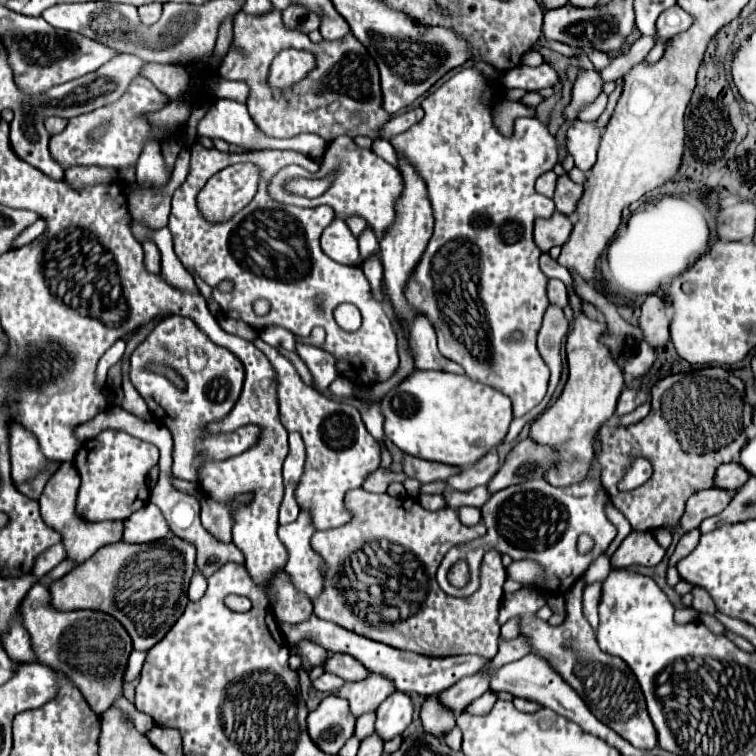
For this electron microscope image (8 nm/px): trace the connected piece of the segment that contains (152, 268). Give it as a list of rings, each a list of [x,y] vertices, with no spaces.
[[[144,242],[142,246],[144,246],[144,264],[146,264],[146,270],[158,274],[160,272],[160,252],[158,252],[156,244],[154,242]]]

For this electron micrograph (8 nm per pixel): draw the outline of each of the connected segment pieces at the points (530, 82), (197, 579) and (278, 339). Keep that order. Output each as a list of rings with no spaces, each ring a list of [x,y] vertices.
[[[542,64],[536,68],[530,66],[518,66],[514,70],[508,70],[504,76],[506,88],[524,88],[524,90],[540,90],[550,88],[558,80],[558,72],[550,64]]]
[[[194,572],[192,580],[190,580],[190,588],[188,588],[188,598],[192,602],[196,602],[204,596],[204,592],[206,592],[206,578],[200,572]]]
[[[266,326],[260,332],[260,338],[270,346],[282,346],[286,350],[294,350],[294,334],[282,326]]]

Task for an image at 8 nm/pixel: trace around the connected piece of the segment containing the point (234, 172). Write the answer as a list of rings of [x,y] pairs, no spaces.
[[[250,162],[234,164],[212,176],[198,192],[198,210],[210,224],[228,222],[254,198],[258,168]]]

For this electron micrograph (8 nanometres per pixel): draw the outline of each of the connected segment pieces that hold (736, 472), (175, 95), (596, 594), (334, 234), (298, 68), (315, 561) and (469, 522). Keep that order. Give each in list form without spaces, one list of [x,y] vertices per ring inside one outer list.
[[[728,462],[728,464],[722,464],[718,470],[716,470],[716,476],[714,476],[714,488],[720,488],[720,490],[738,490],[746,480],[748,480],[748,472],[744,472],[744,468],[736,462]]]
[[[146,64],[146,66],[142,66],[140,72],[160,92],[170,96],[170,100],[182,98],[182,94],[188,88],[190,74],[186,72],[186,68],[180,68],[180,66],[174,66],[174,64]]]
[[[602,584],[586,586],[584,596],[582,596],[582,606],[584,606],[584,616],[590,622],[590,626],[596,630],[598,628],[598,600],[600,600],[600,588]]]
[[[336,218],[322,232],[322,250],[326,256],[330,256],[338,264],[346,264],[346,266],[360,264],[358,240],[354,240],[354,234],[346,226],[346,222],[340,218]]]
[[[294,48],[282,50],[271,64],[268,85],[271,88],[290,88],[302,80],[314,68],[314,64],[316,60],[310,52]]]
[[[300,512],[298,520],[278,528],[278,538],[288,551],[288,560],[284,570],[300,592],[306,592],[308,598],[322,592],[322,558],[310,548],[310,538],[314,534],[312,520],[308,512]]]
[[[464,506],[464,508],[460,508],[458,512],[460,512],[462,524],[466,524],[466,526],[474,526],[474,524],[480,522],[480,510],[478,510],[478,508],[468,508],[468,506]]]

